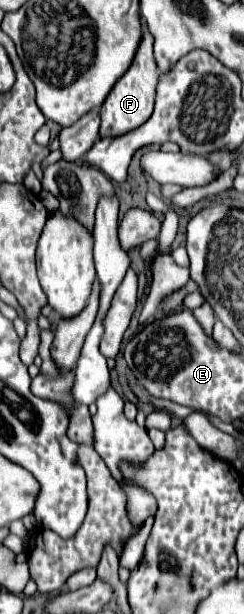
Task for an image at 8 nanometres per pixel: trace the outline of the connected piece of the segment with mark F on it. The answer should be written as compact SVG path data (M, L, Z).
M143 26L143 40L139 44L139 52L135 54L135 60L131 64L131 68L127 70L127 74L123 74L119 78L119 82L113 86L113 90L109 92L109 96L105 98L103 106L101 106L101 130L99 136L119 136L125 132L131 132L133 128L141 126L143 122L147 122L147 118L151 118L151 110L155 106L155 86L159 82L159 72L155 66L155 58L153 58L153 38L147 32L147 28Z

